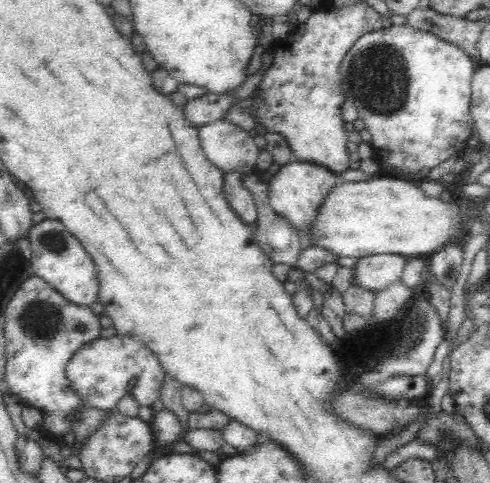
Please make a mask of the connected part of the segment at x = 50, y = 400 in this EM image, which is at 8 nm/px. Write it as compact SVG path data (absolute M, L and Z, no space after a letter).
M30 275L18 287L9 300L5 310L6 364L5 378L7 392L20 396L23 404L34 405L44 411L42 424L37 427L46 438L62 441L64 434L71 430L71 416L84 404L75 394L65 375L65 368L73 354L87 342L100 336L102 326L99 318L90 309L66 300L55 288L43 278Z

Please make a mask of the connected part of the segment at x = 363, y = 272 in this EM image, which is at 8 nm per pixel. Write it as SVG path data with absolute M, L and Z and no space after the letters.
M375 254L358 259L353 266L353 284L372 290L384 290L400 280L407 257L401 254Z

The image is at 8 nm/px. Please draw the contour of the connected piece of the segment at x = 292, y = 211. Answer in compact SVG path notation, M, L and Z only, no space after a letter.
M298 159L287 162L281 167L269 183L270 205L274 212L282 215L294 225L294 229L298 231L299 242L302 241L302 250L304 250L304 248L313 246L309 237L309 228L315 219L318 207L339 179L337 174L324 166Z

